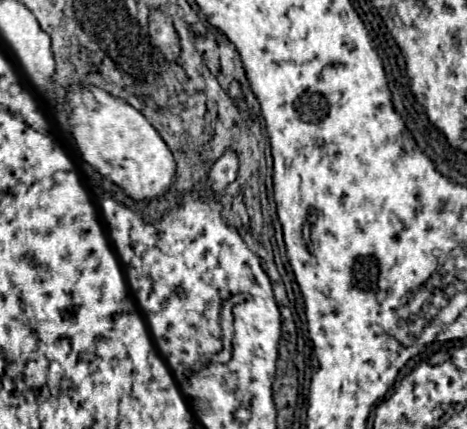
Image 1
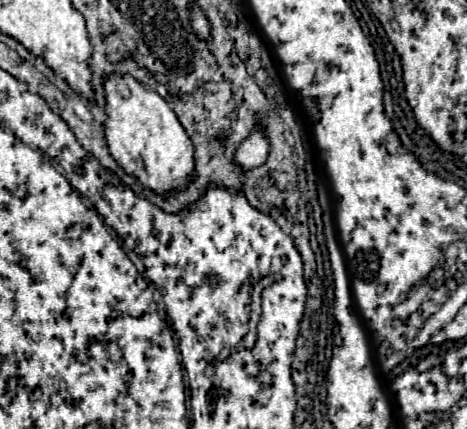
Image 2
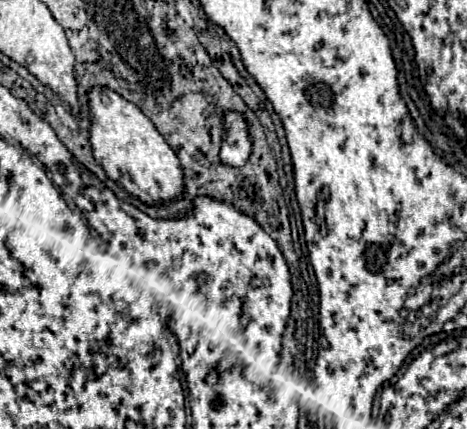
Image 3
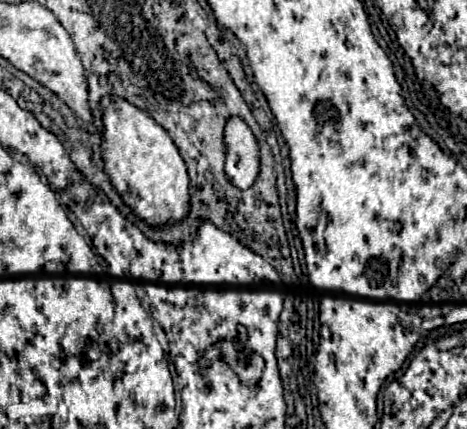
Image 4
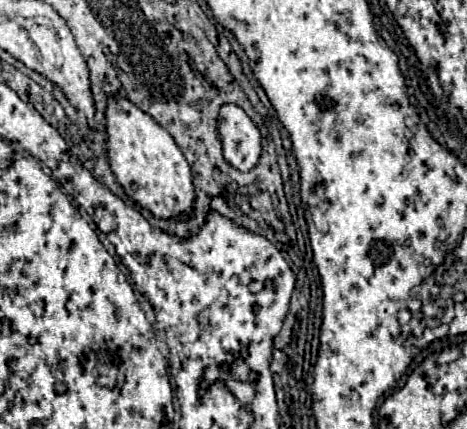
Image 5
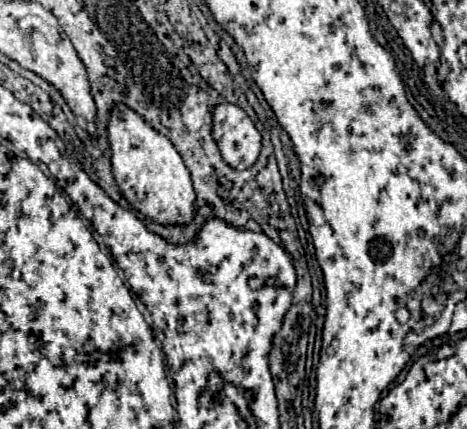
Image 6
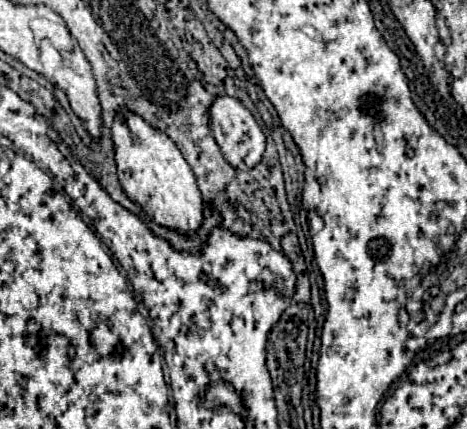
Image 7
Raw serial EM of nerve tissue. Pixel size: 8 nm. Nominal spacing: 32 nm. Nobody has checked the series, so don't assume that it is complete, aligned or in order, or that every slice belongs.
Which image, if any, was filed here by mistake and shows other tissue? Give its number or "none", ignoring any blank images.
none

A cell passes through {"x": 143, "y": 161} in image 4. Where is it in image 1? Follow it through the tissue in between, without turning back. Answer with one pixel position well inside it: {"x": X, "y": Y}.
{"x": 119, "y": 143}

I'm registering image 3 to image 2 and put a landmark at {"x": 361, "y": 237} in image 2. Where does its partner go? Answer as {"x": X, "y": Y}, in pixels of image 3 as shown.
{"x": 371, "y": 231}

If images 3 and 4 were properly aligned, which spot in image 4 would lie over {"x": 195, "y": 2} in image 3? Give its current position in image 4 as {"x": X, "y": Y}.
{"x": 204, "y": 5}

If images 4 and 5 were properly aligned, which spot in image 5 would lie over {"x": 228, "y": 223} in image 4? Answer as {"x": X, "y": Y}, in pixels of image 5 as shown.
{"x": 232, "y": 206}

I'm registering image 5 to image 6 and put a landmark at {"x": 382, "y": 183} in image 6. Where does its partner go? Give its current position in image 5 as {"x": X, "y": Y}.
{"x": 383, "y": 188}

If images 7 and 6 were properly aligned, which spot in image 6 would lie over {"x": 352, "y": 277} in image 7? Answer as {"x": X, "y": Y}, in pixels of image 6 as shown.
{"x": 353, "y": 275}

